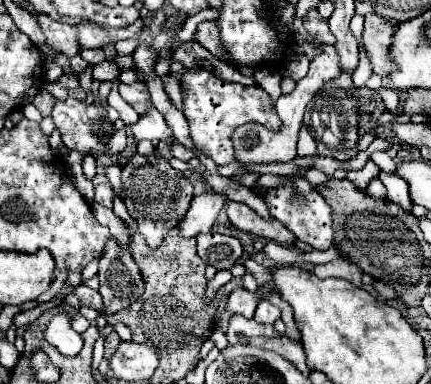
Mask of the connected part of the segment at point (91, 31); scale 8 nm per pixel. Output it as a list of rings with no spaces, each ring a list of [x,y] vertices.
[[[137,19],[135,23],[123,29],[111,29],[95,23],[77,23],[75,27],[77,27],[77,43],[81,49],[103,49],[121,39],[131,39],[135,33],[143,31],[147,25],[143,19]]]

